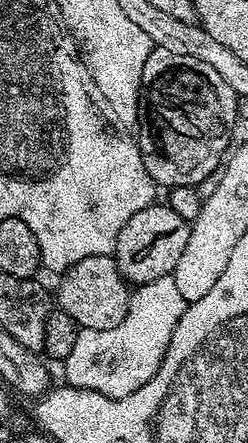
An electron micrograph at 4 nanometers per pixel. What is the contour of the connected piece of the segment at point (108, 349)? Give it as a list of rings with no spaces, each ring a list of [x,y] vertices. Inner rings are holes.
[[[172,275],[135,287],[129,295],[127,314],[117,327],[80,329],[73,351],[62,362],[65,381],[80,390],[96,390],[112,399],[136,392],[160,370],[165,348],[186,306]]]

